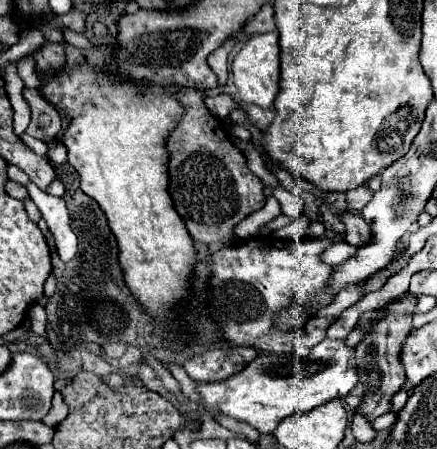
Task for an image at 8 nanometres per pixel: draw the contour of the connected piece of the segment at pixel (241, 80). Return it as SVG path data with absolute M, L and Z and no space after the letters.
M269 31L269 33L253 35L237 53L233 61L233 79L239 89L241 101L259 105L263 109L273 109L273 101L279 89L277 87L279 83L279 45L277 43L279 43L277 31Z

